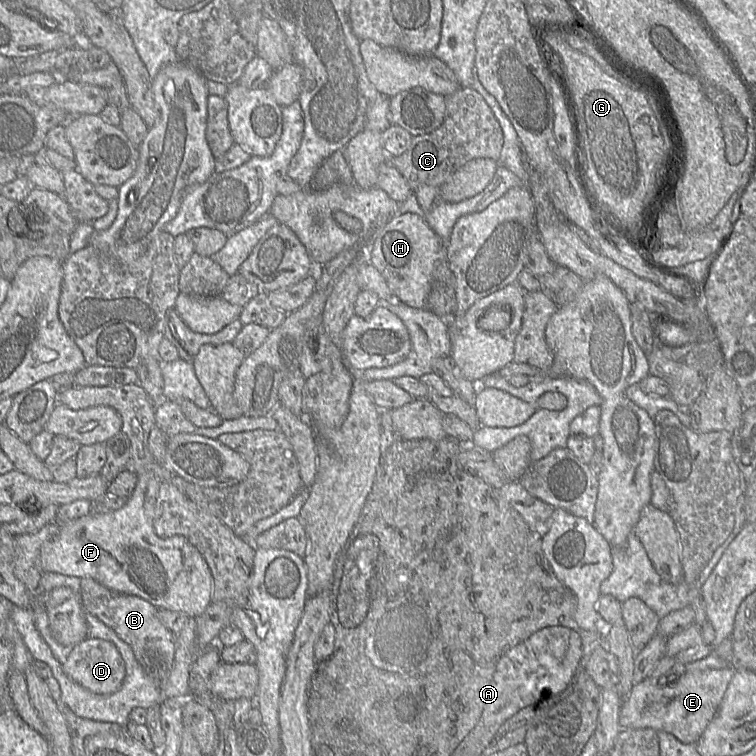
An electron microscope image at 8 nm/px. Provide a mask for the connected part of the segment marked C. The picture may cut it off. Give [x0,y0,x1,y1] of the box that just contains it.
[389,87,504,192]

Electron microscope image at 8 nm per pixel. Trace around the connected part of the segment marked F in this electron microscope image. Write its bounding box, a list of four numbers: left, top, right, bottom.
[40,472,213,618]

